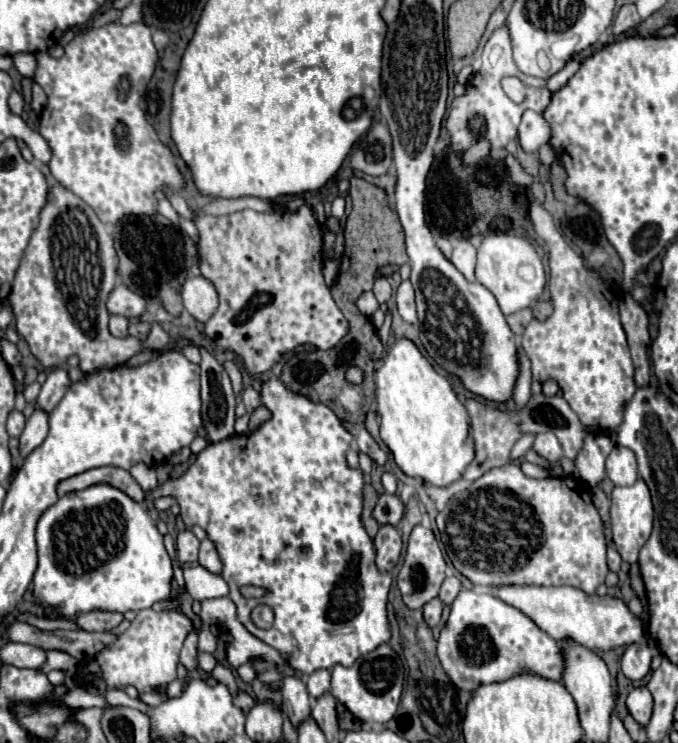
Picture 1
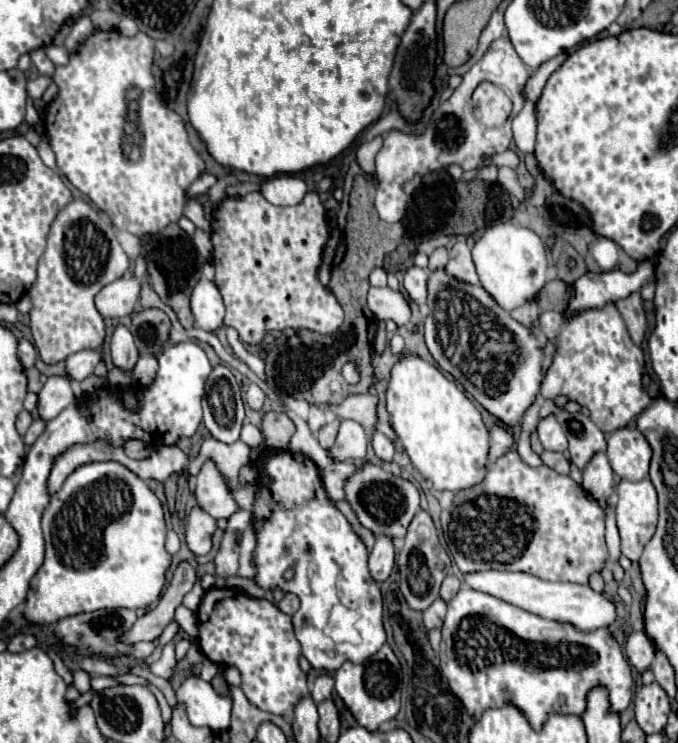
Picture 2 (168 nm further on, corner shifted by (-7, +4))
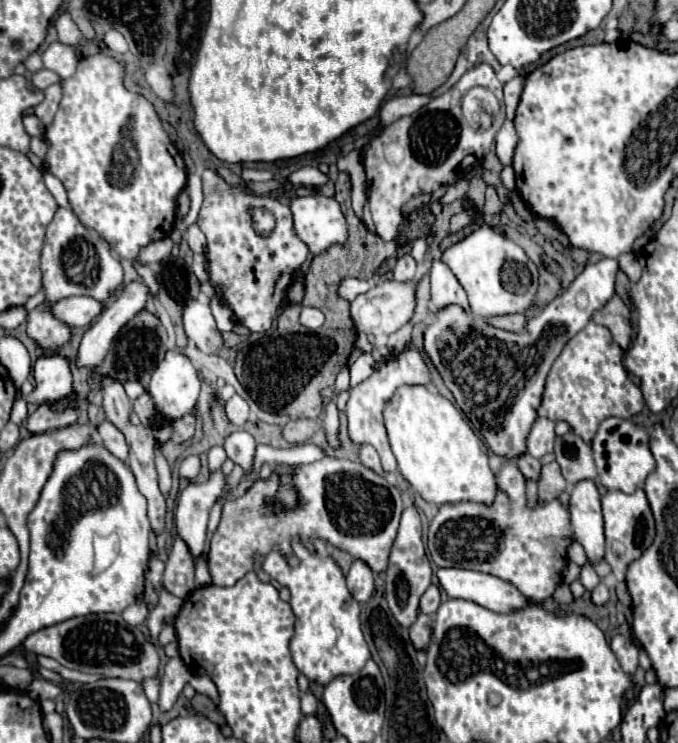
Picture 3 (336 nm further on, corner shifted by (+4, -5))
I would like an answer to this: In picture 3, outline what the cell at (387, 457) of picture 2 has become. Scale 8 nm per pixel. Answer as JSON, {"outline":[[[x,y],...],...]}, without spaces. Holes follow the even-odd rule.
{"outline":[[[362,445],[360,447],[360,463],[366,465],[368,469],[372,469],[378,475],[386,475],[384,469],[382,469],[382,465],[380,465],[380,457],[378,457],[376,449],[372,449],[370,445]]]}

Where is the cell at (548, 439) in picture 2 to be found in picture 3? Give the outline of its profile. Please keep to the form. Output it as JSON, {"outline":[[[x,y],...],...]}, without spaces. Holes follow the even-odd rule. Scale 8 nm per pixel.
{"outline":[[[538,417],[532,425],[532,431],[528,435],[528,453],[536,459],[540,459],[546,453],[552,453],[554,445],[554,421]]]}

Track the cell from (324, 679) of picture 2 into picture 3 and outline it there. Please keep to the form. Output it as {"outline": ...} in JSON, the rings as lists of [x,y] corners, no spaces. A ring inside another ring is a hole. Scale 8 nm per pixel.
{"outline":[[[310,691],[302,695],[302,707],[300,709],[302,709],[304,715],[314,715],[316,713],[316,705],[318,705],[318,701]]]}

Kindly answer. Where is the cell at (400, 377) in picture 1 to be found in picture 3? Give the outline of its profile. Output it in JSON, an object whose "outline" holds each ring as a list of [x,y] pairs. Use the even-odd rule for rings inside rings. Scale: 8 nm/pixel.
{"outline":[[[402,385],[400,389],[396,389],[392,401],[388,401],[384,409],[384,421],[386,421],[392,453],[398,459],[398,469],[404,475],[404,479],[412,485],[412,489],[420,493],[424,501],[436,505],[462,503],[462,501],[490,505],[494,501],[496,477],[488,465],[486,445],[473,431],[476,429],[472,427],[468,417],[438,391],[428,389],[424,385]]]}

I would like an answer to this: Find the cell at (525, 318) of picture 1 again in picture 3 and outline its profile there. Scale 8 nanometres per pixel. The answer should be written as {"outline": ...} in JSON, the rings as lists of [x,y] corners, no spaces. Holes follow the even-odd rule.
{"outline":[[[502,315],[502,317],[490,317],[488,323],[492,327],[504,329],[504,331],[512,331],[512,333],[520,333],[526,327],[526,319],[524,315]]]}

